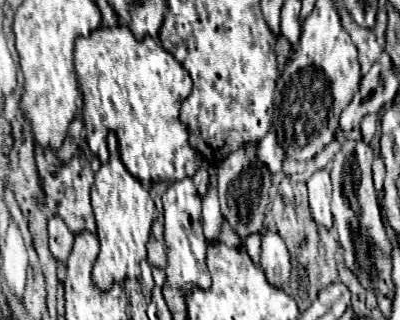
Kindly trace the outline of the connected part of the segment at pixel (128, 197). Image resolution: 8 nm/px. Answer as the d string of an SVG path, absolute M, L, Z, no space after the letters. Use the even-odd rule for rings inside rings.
M113 132L107 136L107 146L111 158L95 174L95 184L91 190L91 206L97 220L97 236L101 242L101 252L93 266L93 280L101 290L109 290L115 282L123 284L132 277L140 278L139 264L147 258L147 240L151 234L153 214L156 212L149 190L139 180L135 180L121 162L117 136Z

